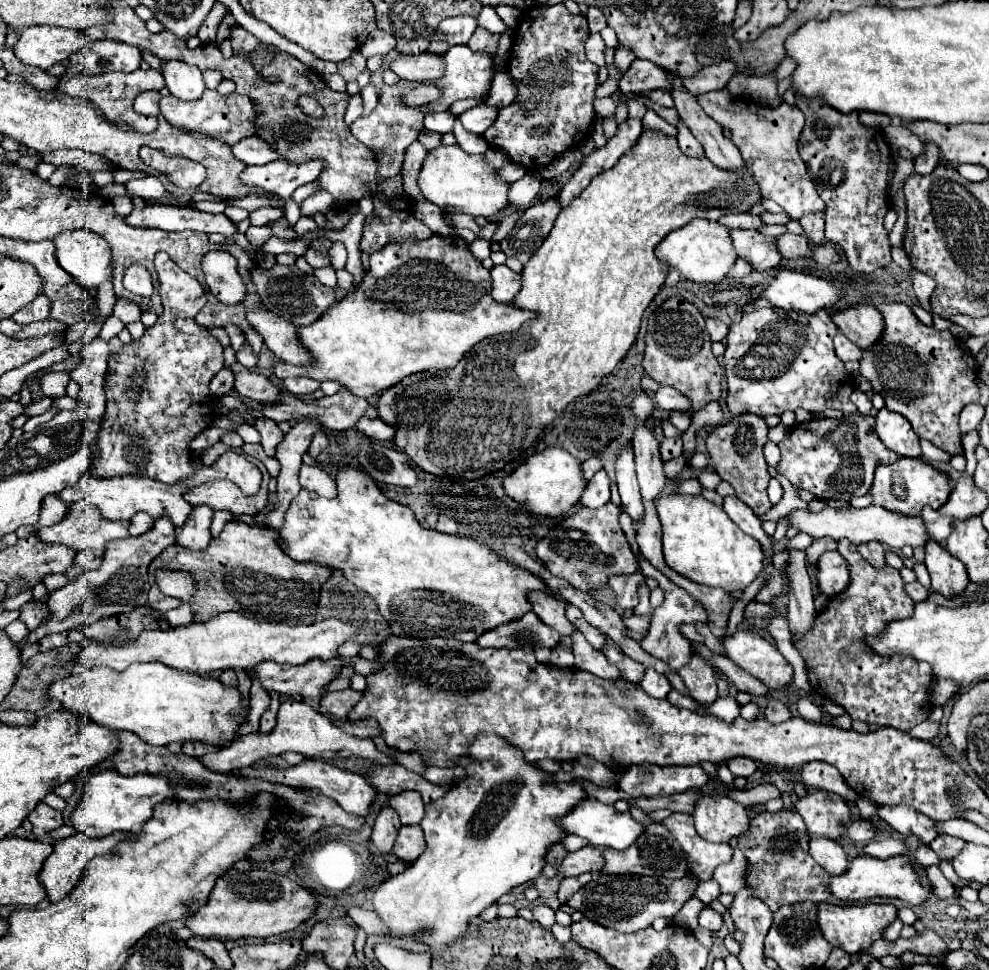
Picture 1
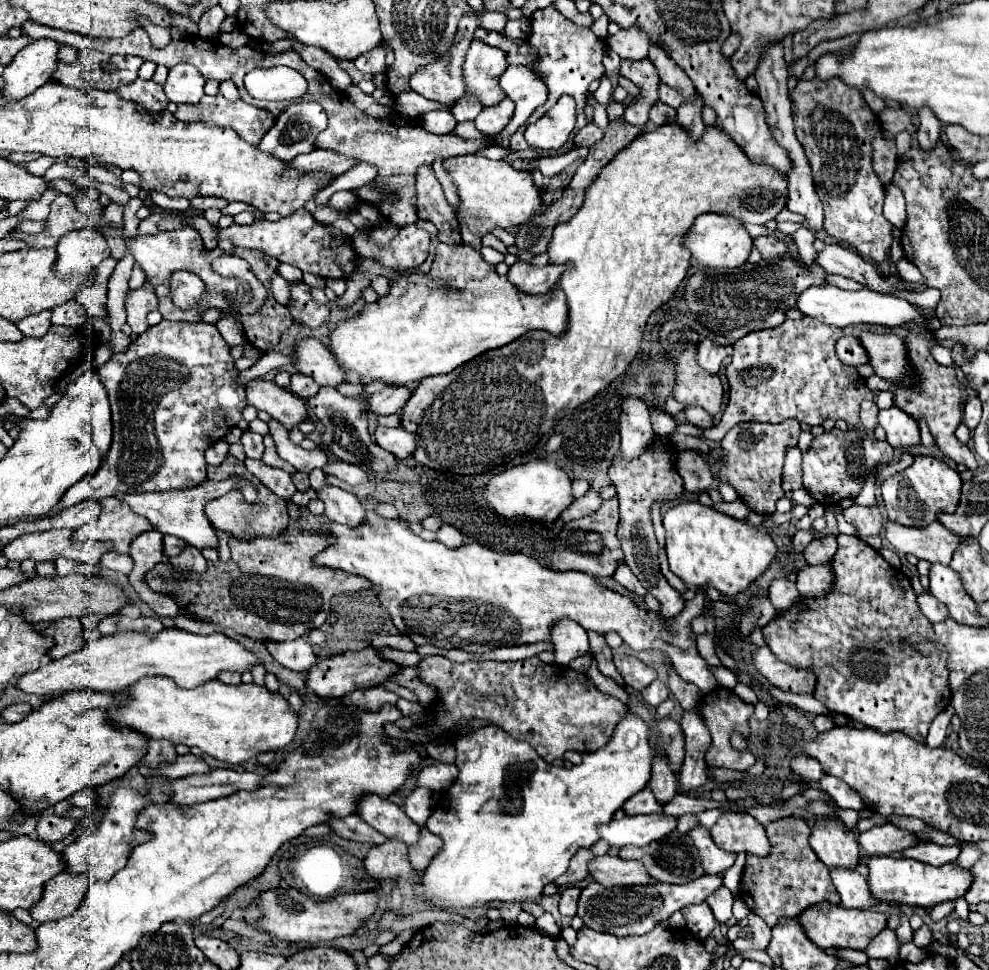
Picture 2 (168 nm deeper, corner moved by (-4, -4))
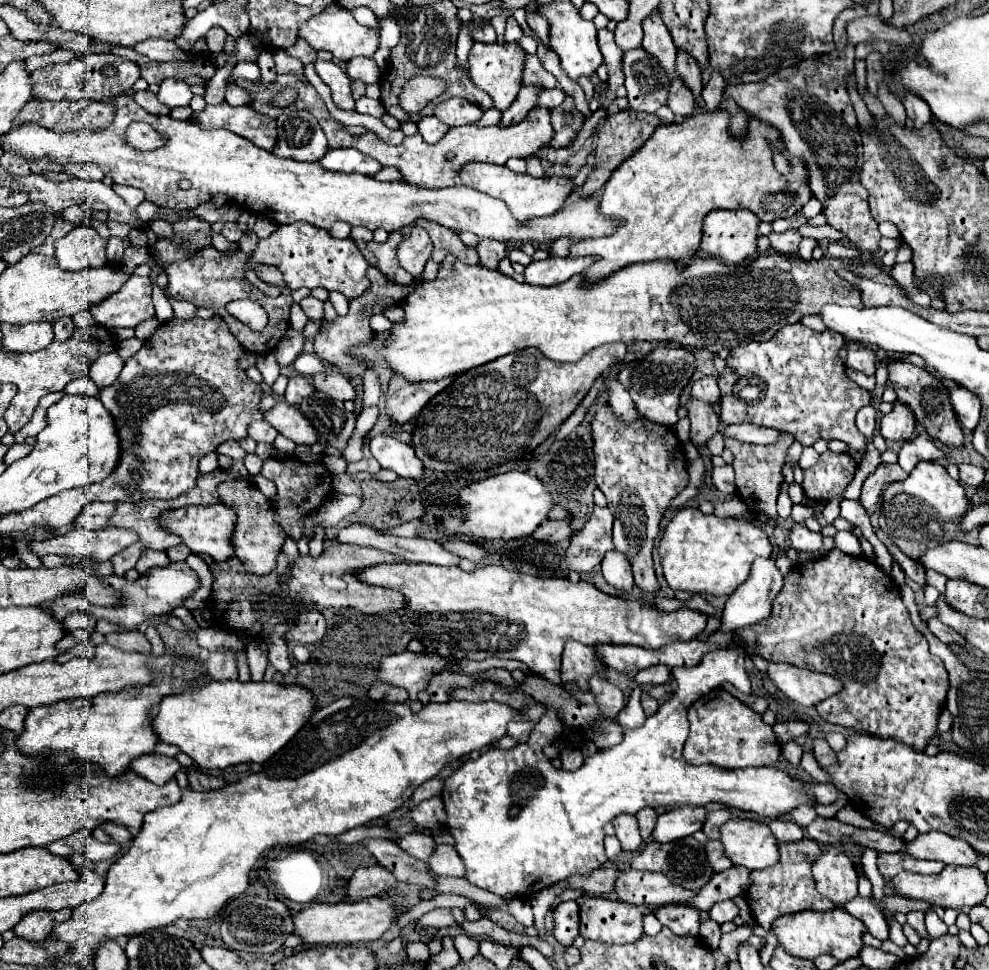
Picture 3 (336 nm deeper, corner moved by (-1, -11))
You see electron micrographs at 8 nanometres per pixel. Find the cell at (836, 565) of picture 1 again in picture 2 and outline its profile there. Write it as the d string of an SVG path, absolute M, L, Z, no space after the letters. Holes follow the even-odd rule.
M818 564L818 566L804 566L798 570L798 592L800 596L824 596L828 588L832 588L832 566Z

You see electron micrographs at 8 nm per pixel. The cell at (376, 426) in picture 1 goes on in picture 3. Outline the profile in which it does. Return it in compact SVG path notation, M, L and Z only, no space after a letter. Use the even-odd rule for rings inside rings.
M375 435L369 441L369 449L373 457L381 463L381 467L395 471L399 477L409 477L415 481L423 479L425 467L411 445L401 443L395 437Z

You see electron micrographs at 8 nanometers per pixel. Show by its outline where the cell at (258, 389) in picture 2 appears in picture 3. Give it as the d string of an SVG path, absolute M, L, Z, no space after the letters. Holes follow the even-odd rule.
M279 401L273 411L267 411L263 413L265 421L269 421L281 435L285 435L287 439L291 439L295 445L307 445L311 447L313 443L317 443L317 431L313 429L313 425L305 419L305 415L285 403L285 401Z

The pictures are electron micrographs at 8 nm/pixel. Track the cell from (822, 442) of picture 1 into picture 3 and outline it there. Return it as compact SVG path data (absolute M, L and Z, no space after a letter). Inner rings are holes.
M825 451L815 467L803 471L803 491L813 501L831 501L851 483L855 469L857 463L851 455Z

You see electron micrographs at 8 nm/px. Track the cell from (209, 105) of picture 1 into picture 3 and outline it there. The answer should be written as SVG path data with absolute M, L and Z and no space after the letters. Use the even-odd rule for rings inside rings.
M229 103L207 105L205 111L193 115L191 121L197 123L201 129L227 129L267 151L273 151L277 143L275 119L257 113L251 107L231 107Z

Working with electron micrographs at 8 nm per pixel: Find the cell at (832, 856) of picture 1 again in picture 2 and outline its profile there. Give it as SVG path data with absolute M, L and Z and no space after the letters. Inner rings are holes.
M830 868L832 882L836 890L842 896L842 906L846 908L868 908L876 904L876 900L870 900L870 890L866 884L866 878L856 868Z

